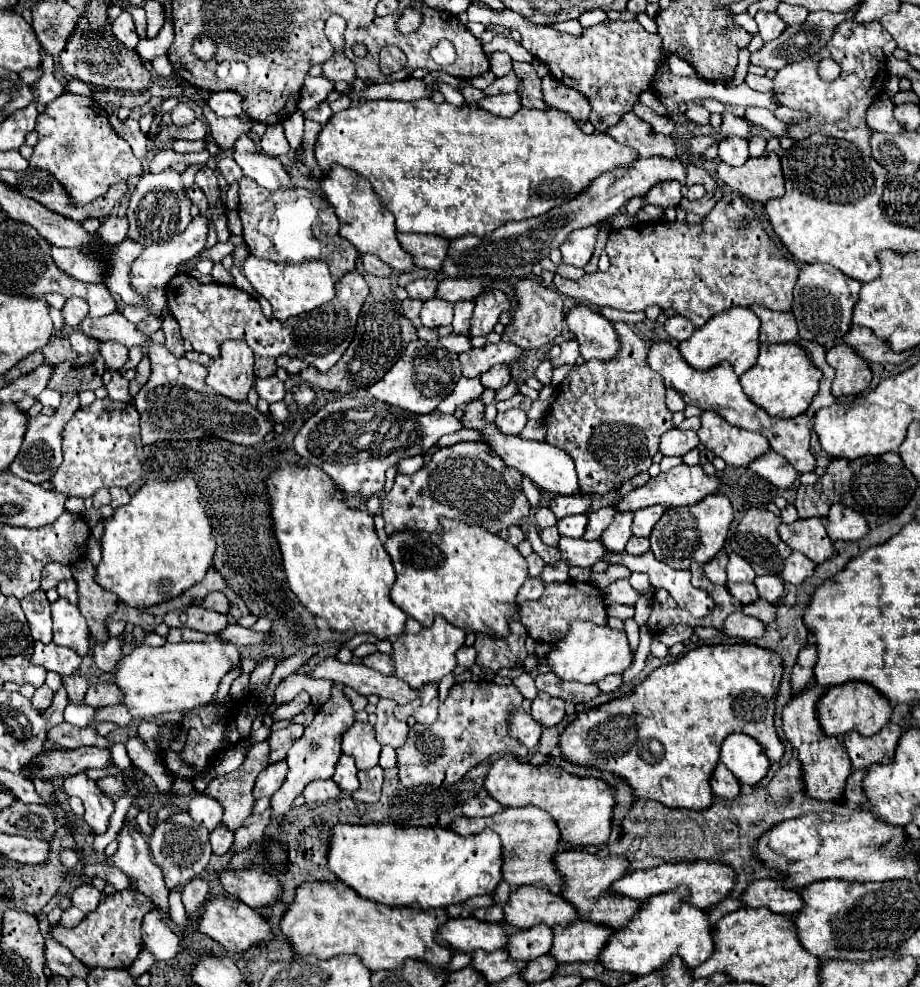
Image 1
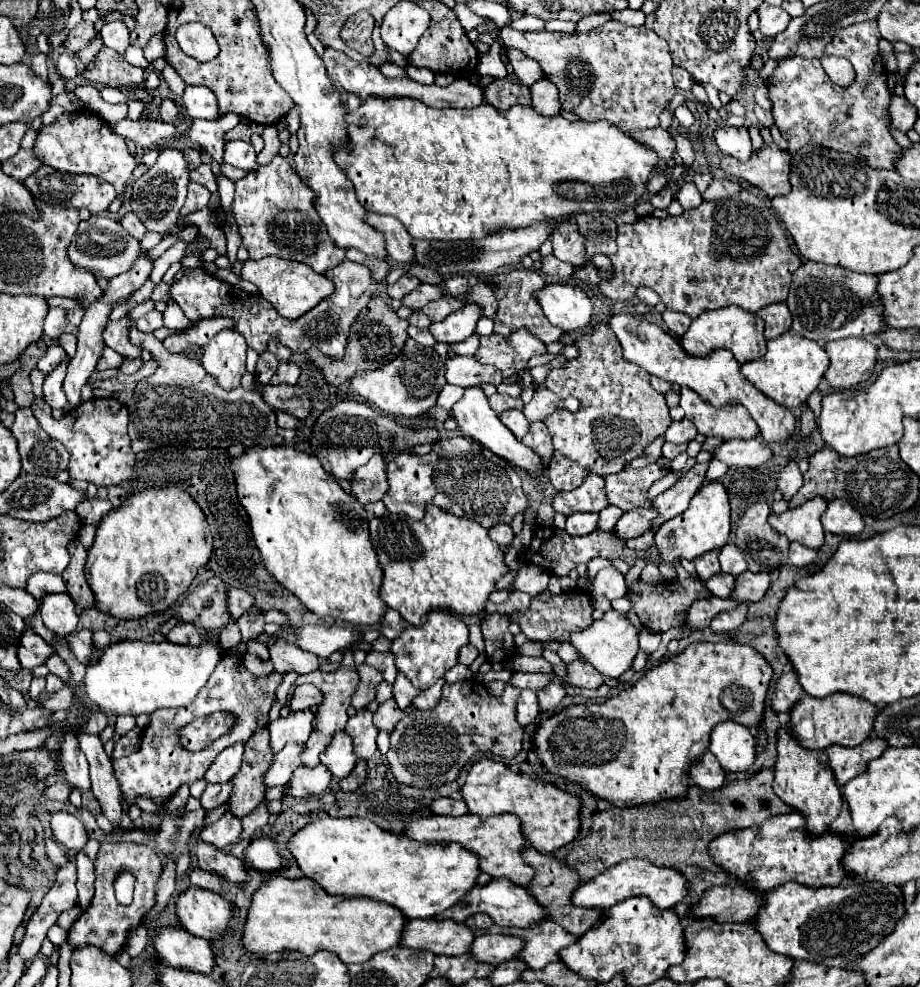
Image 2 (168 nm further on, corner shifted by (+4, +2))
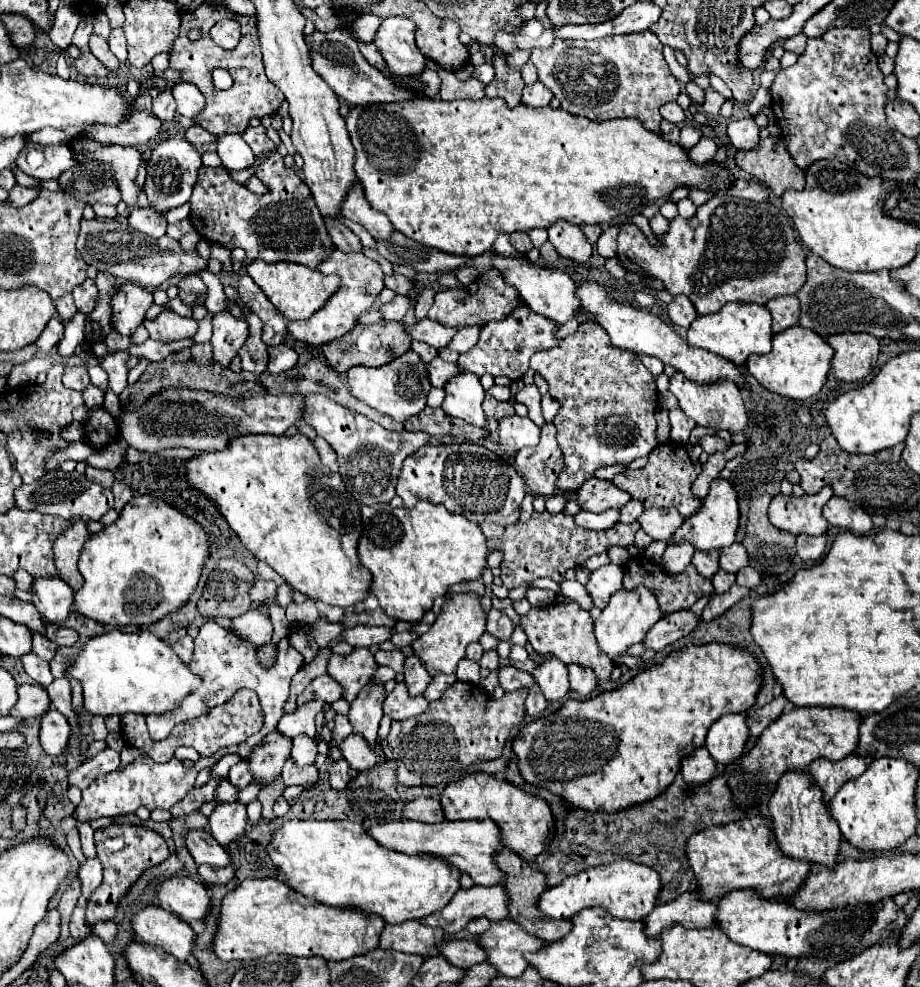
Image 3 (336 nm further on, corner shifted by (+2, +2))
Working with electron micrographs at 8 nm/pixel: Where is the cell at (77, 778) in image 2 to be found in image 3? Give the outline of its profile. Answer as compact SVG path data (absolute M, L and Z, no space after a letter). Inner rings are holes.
M50 708L40 722L40 744L44 752L48 752L54 758L64 756L68 748L68 736L70 736L68 720L64 718L64 714Z

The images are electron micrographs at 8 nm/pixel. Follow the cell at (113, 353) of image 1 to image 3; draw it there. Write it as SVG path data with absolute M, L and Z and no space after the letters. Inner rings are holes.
M122 282L112 298L112 324L122 336L132 336L152 304L152 294L132 282Z

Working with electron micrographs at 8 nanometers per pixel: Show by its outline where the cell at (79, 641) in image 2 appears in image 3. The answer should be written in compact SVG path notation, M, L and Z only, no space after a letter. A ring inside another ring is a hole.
M44 622L44 626L46 626L46 636L56 646L74 646L78 642L78 632L70 630L70 628L64 628L64 626L58 626L58 624L50 624L50 622Z

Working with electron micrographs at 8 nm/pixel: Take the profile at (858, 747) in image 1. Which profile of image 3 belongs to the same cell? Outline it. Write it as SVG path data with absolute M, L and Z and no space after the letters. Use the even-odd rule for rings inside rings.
M818 758L808 766L812 782L818 782L822 790L824 802L830 802L834 794L844 786L846 782L846 772L842 770L840 762L830 762L826 758Z

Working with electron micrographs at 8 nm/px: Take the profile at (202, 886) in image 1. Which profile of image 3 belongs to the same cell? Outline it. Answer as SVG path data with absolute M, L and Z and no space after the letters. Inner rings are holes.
M234 864L224 866L224 868L214 868L214 866L198 866L200 880L204 884L226 884L234 878Z

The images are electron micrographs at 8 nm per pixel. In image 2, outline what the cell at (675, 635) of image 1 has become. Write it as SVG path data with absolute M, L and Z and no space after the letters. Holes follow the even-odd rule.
M740 604L736 610L730 610L730 612L720 612L710 628L712 632L716 634L722 634L722 632L732 632L732 630L738 630L742 624L746 622L746 604Z

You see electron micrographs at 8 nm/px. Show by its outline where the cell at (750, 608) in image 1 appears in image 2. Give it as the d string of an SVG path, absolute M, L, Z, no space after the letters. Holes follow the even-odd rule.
M710 596L708 600L698 600L688 610L686 626L690 630L704 630L716 614L724 610L734 610L738 604L740 602L736 598L718 598L718 596Z

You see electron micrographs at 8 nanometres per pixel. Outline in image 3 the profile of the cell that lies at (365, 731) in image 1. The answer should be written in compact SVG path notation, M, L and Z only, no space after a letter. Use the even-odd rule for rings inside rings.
M368 682L360 692L354 702L350 702L350 712L348 720L354 728L354 732L362 734L368 744L376 744L376 734L378 734L378 724L382 718L382 704L384 704L386 692L384 684L374 684Z

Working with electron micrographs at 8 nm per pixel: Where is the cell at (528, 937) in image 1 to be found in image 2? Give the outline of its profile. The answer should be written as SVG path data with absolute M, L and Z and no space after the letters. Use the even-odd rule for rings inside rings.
M482 934L472 944L472 956L488 964L502 964L516 958L524 948L524 938L512 934Z

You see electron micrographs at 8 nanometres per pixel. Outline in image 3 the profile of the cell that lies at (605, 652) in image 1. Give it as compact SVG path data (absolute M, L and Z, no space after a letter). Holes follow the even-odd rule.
M638 586L634 590L618 590L618 594L612 594L608 606L602 610L600 618L596 620L596 638L598 638L598 646L600 650L608 656L608 658L616 658L618 654L624 654L628 646L632 646L634 642L642 642L646 632L662 618L662 610L660 604L656 600L656 594L646 588L646 586Z

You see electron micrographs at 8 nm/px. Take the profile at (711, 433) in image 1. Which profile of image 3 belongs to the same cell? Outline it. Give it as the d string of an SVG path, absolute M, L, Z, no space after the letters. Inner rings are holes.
M674 372L670 378L670 392L678 398L680 408L684 414L696 424L712 428L712 430L728 430L728 432L742 432L748 424L748 414L742 404L740 390L734 382L710 382L710 386L700 382L690 382L682 372Z

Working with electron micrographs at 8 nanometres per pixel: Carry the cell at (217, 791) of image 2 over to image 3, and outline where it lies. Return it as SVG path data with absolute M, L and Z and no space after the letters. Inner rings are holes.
M238 762L236 766L232 766L228 776L230 776L230 782L238 788L246 788L254 780L254 776L250 774L250 768L246 766L246 762Z

